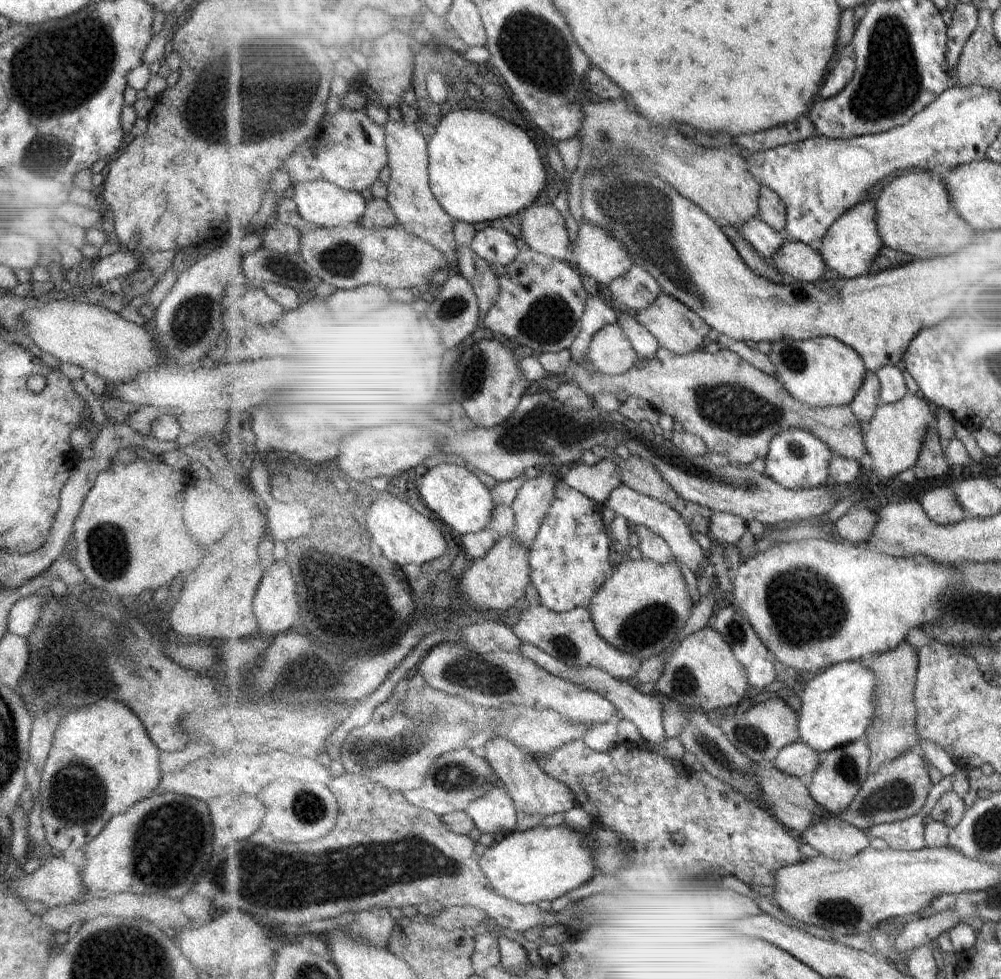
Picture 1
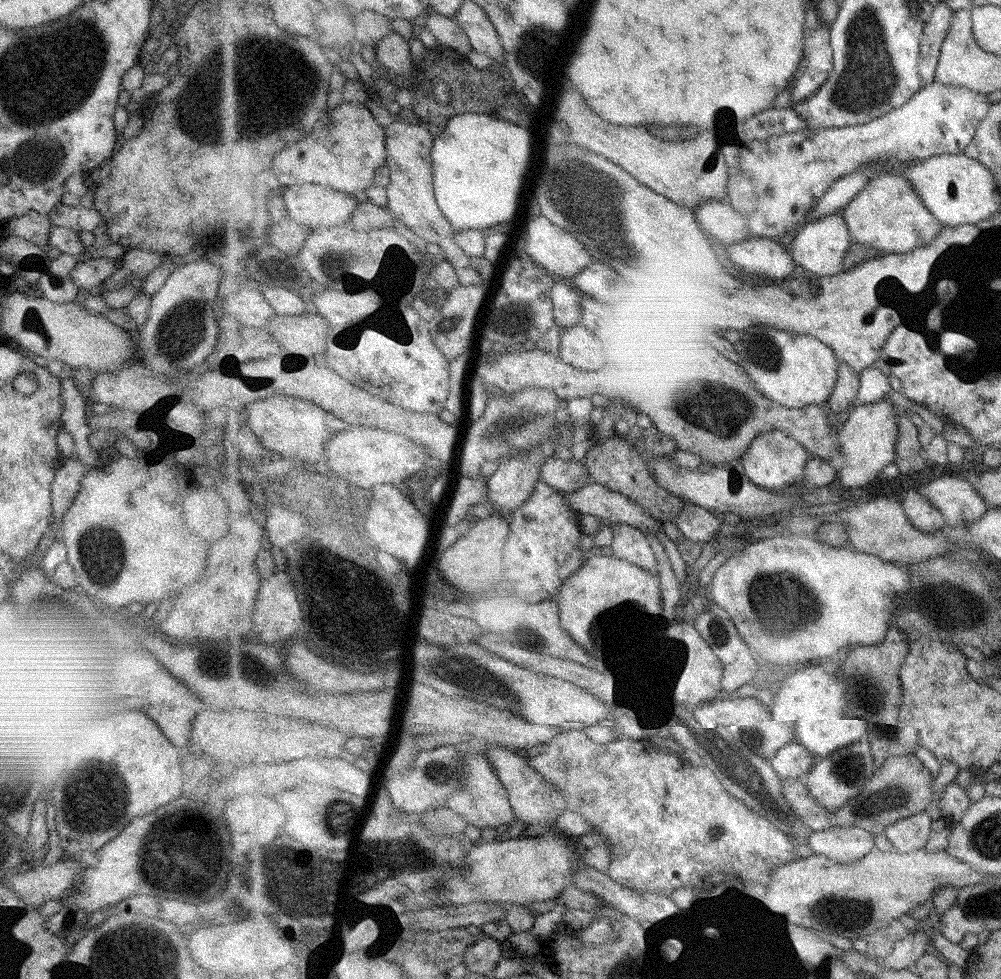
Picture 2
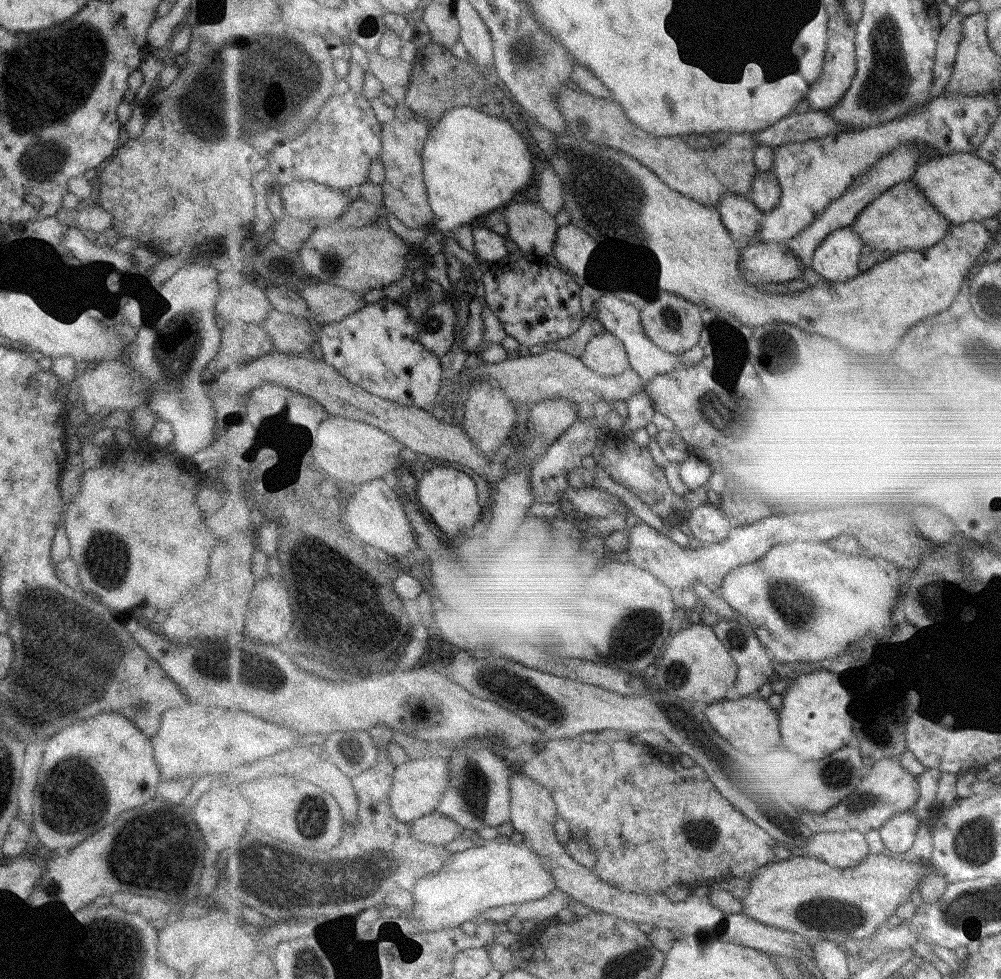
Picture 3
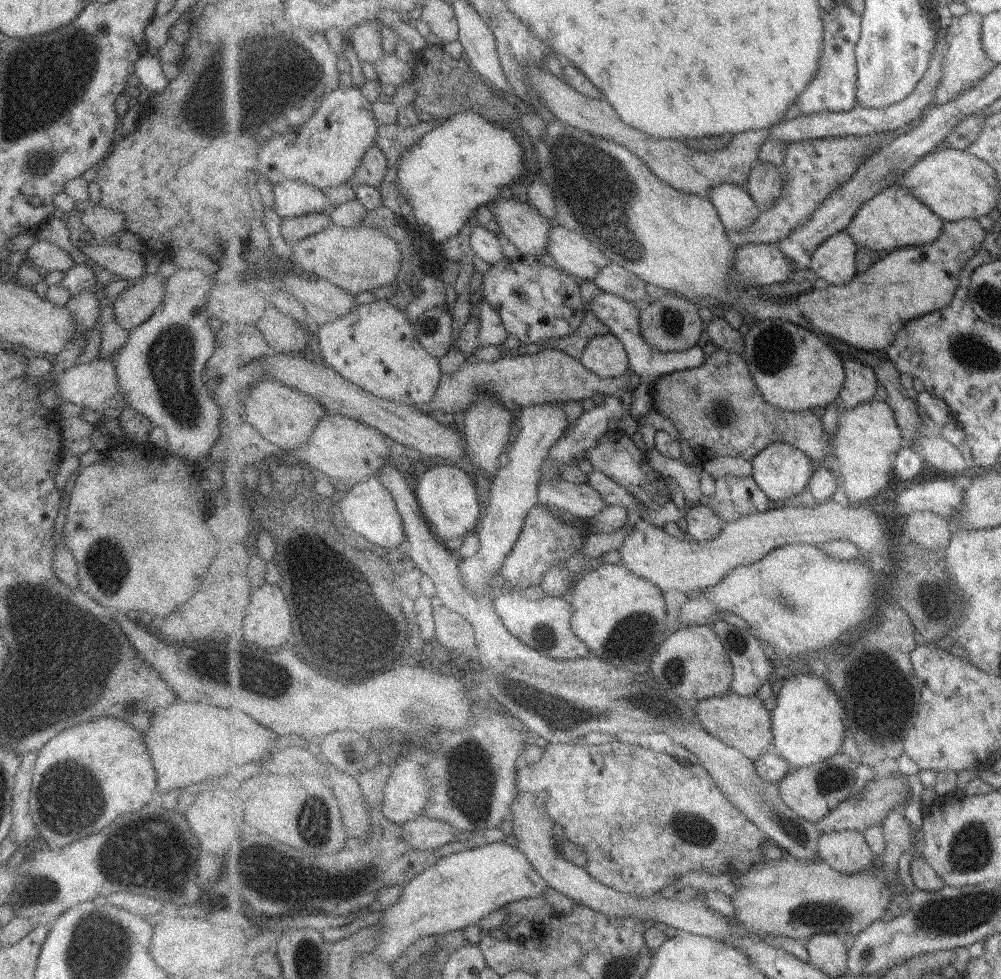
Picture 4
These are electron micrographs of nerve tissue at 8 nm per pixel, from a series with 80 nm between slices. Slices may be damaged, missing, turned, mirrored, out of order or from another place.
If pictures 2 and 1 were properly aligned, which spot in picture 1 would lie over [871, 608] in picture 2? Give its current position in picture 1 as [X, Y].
[886, 609]

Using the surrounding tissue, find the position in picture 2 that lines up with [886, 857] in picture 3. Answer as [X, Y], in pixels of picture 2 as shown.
[893, 856]

